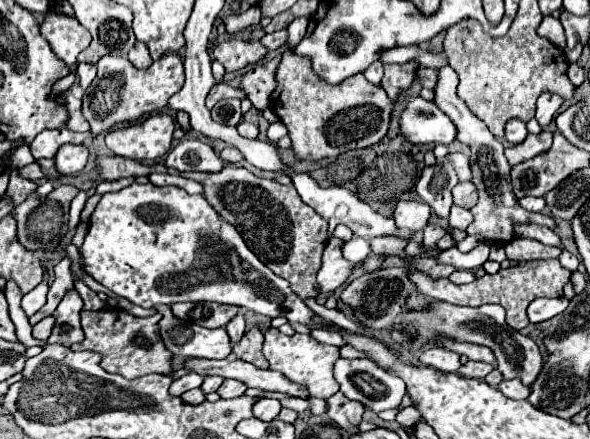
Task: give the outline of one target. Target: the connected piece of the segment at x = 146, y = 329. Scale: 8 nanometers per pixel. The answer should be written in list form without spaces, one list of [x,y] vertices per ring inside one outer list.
[[[104,308],[98,312],[82,310],[82,332],[84,340],[80,344],[72,344],[72,350],[94,350],[102,354],[102,368],[114,374],[122,374],[126,378],[140,378],[146,374],[166,374],[172,370],[172,352],[164,346],[158,332],[158,322],[162,314],[154,314],[148,318],[132,316],[120,308]]]

